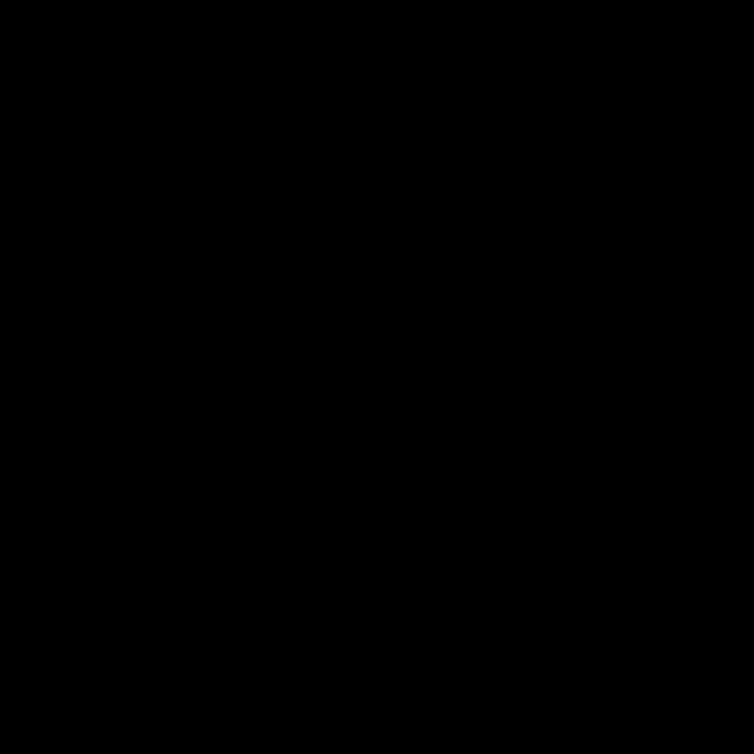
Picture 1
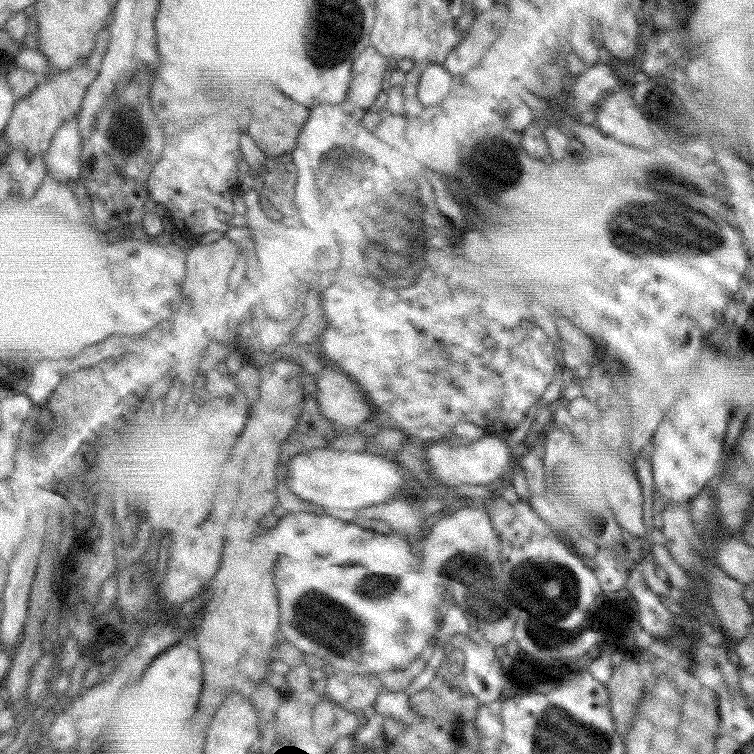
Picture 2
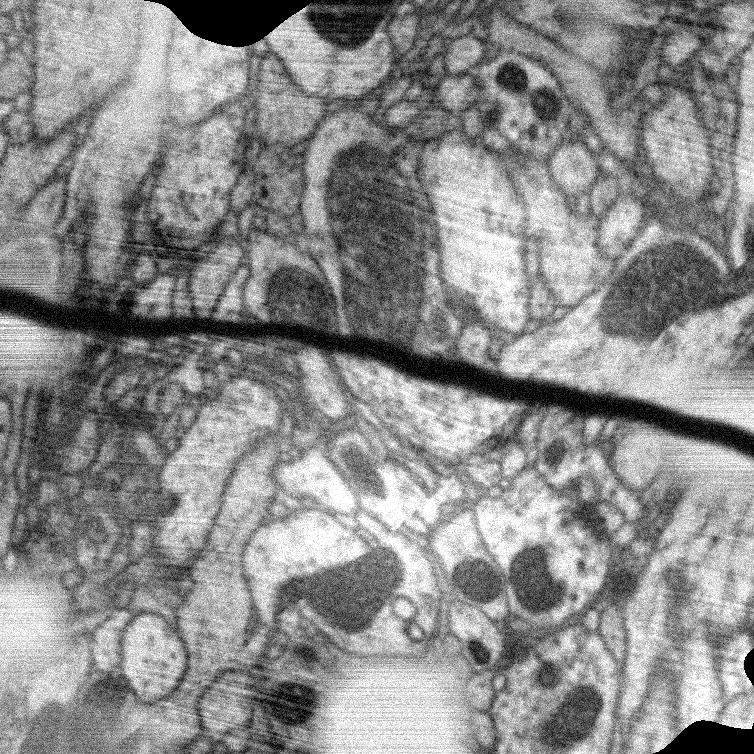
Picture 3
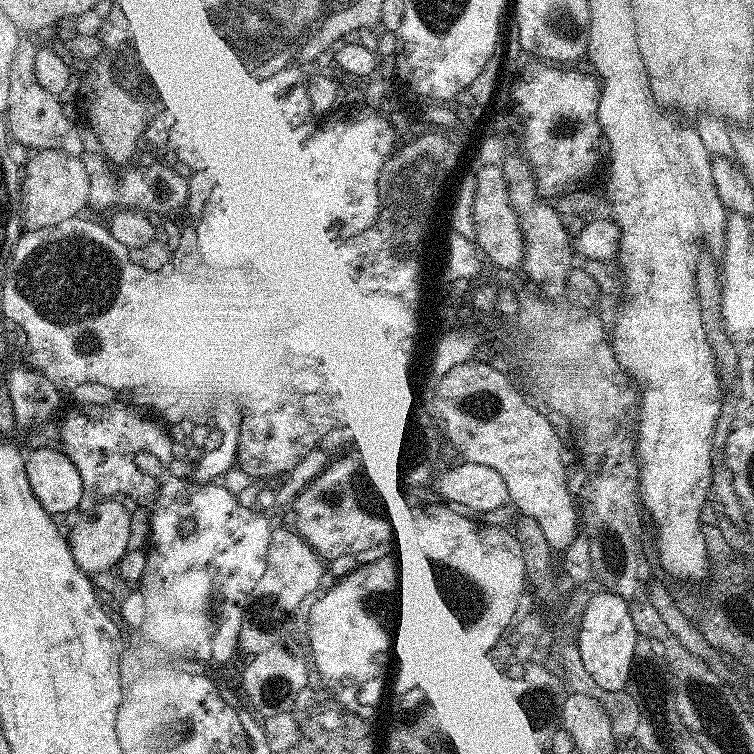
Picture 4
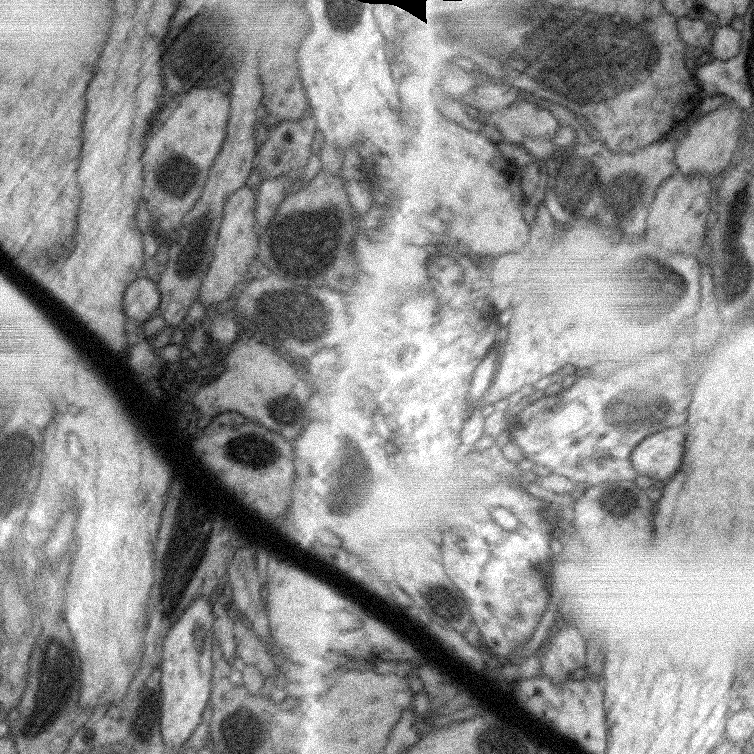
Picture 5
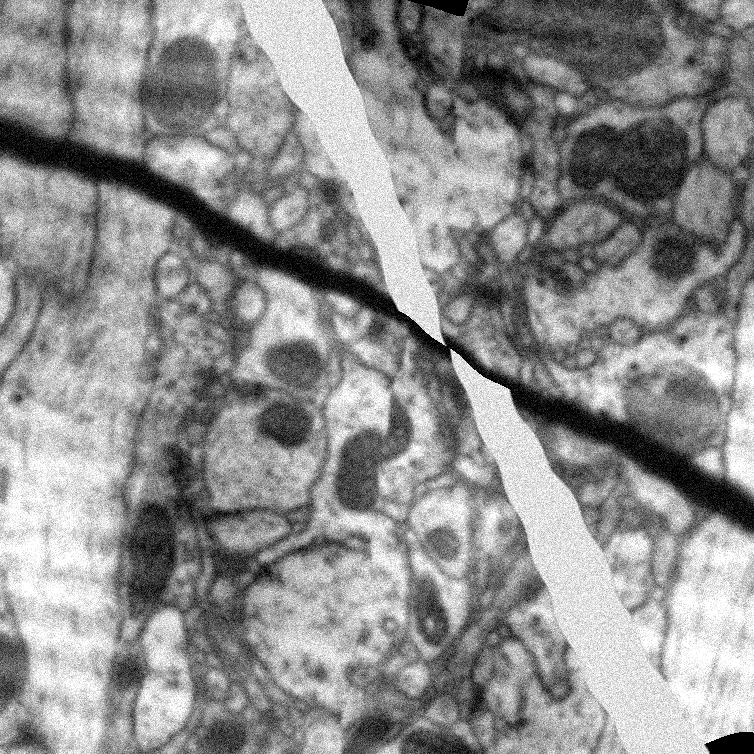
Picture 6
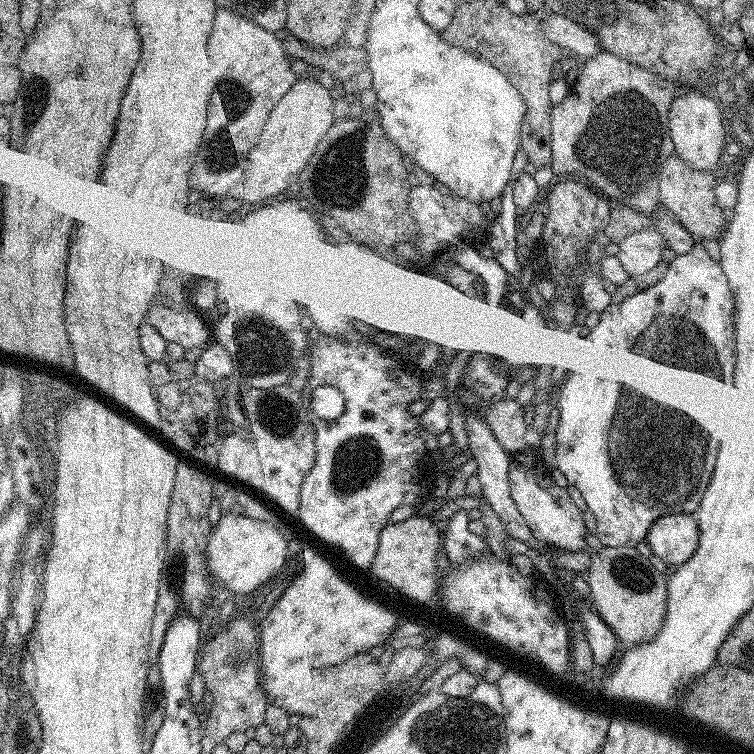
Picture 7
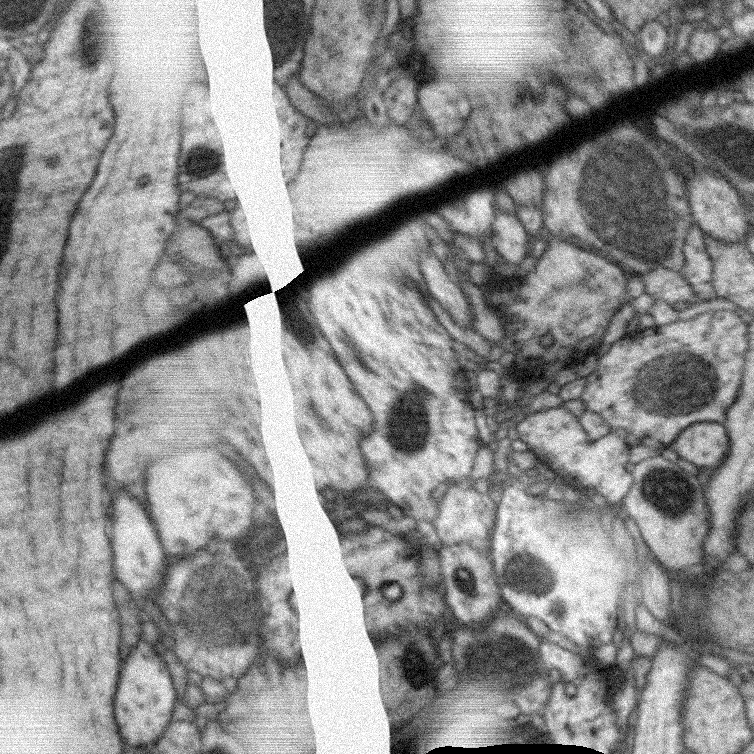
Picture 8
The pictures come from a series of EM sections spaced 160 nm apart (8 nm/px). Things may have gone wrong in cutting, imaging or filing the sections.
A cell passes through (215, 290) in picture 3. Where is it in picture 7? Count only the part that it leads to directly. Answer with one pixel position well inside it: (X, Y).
(301, 121)

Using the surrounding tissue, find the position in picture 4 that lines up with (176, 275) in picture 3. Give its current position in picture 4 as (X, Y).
(556, 232)

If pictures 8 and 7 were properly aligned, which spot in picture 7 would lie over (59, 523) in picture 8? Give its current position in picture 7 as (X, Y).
(123, 594)

